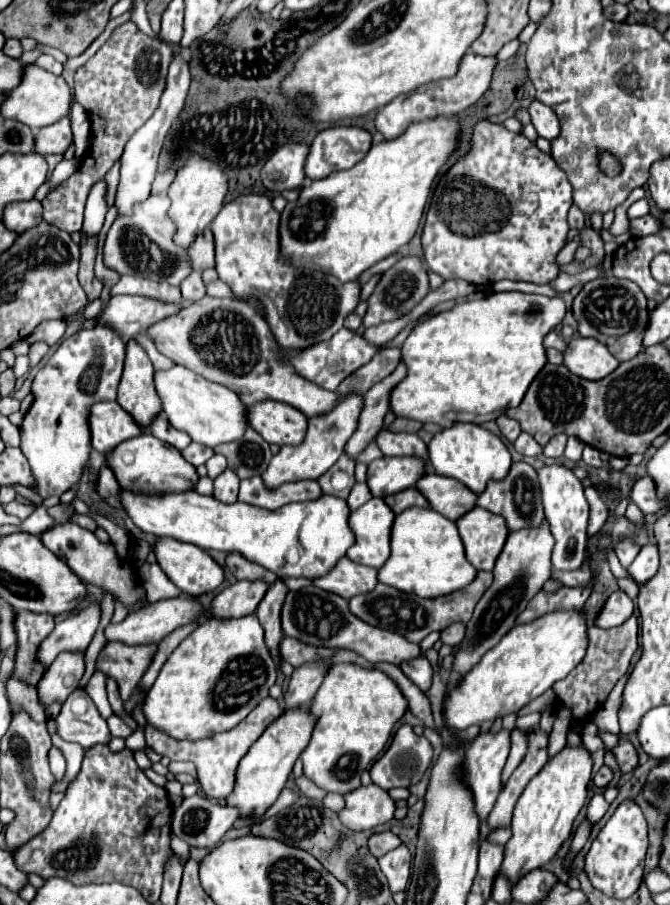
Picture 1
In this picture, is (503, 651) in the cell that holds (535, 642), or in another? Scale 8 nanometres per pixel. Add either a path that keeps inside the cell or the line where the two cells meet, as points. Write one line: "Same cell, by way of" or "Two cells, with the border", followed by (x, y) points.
Same cell, by way of (517, 643)

